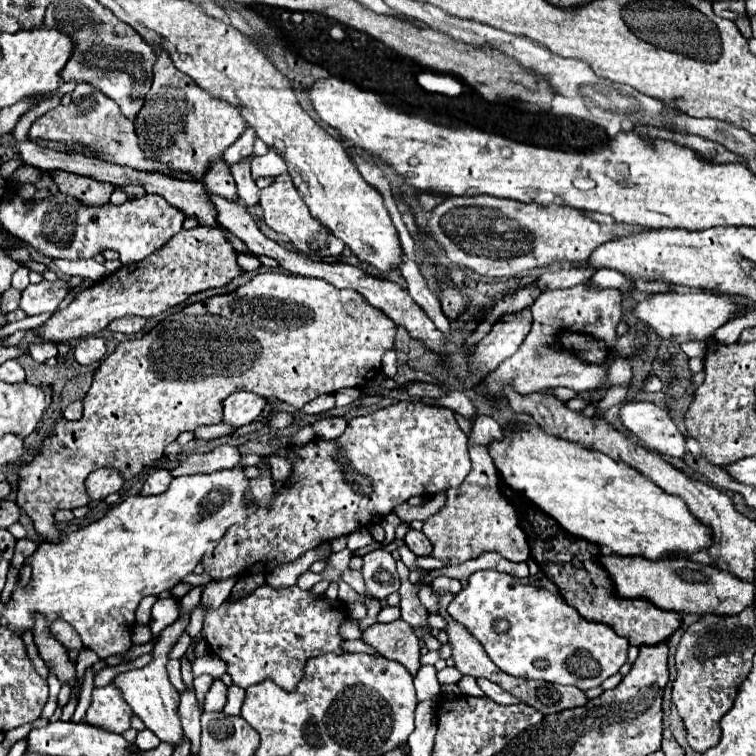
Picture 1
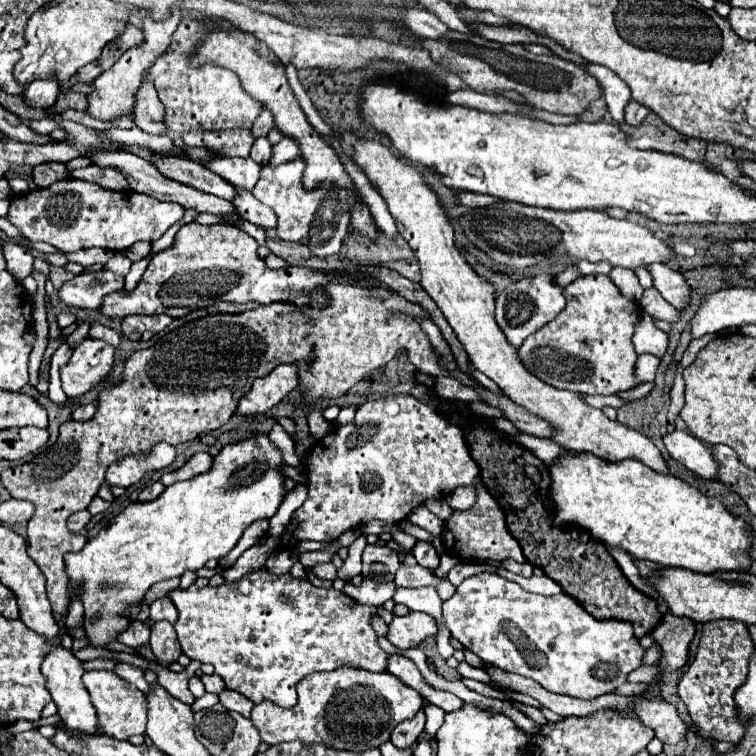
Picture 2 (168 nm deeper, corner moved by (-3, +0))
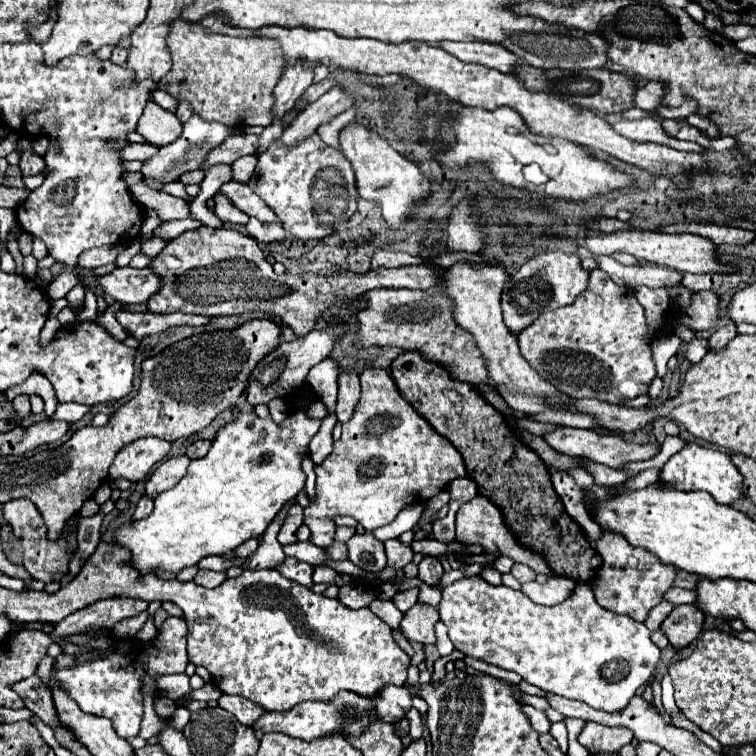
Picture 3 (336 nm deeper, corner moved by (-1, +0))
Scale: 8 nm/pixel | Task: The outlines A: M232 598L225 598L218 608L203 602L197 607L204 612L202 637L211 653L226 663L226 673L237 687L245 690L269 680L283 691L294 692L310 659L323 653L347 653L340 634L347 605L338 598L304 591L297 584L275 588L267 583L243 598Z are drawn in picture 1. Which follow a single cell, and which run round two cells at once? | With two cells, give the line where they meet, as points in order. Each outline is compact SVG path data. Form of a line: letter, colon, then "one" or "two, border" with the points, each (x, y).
A: one

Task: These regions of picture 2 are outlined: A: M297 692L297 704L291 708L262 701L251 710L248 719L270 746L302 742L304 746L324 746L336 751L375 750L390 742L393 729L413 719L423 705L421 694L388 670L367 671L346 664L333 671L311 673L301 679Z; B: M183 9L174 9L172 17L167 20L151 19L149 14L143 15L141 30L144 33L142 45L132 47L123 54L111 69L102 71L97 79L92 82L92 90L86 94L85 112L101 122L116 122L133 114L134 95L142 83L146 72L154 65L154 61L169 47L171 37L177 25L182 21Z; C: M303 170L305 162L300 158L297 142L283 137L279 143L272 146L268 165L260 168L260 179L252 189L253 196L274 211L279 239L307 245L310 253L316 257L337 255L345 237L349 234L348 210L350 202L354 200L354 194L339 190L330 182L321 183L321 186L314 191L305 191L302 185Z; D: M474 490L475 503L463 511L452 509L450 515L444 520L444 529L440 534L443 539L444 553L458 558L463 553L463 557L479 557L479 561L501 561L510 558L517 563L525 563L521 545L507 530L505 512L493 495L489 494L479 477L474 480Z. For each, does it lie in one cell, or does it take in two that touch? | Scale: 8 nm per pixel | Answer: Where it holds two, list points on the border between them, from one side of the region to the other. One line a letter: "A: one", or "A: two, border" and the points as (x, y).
A: one
B: one
C: two, border (299, 158), (293, 158), (277, 166), (268, 164)
D: one

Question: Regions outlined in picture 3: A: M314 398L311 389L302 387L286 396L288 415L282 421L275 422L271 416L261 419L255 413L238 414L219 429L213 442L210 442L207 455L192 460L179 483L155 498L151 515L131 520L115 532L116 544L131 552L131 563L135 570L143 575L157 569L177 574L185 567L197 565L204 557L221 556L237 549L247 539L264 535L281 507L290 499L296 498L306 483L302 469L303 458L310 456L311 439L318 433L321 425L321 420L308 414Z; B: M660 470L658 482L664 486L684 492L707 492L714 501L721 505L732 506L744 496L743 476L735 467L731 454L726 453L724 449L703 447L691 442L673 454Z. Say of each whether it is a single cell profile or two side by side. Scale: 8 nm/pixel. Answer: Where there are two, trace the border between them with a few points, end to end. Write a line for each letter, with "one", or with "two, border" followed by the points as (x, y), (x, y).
A: one
B: one

